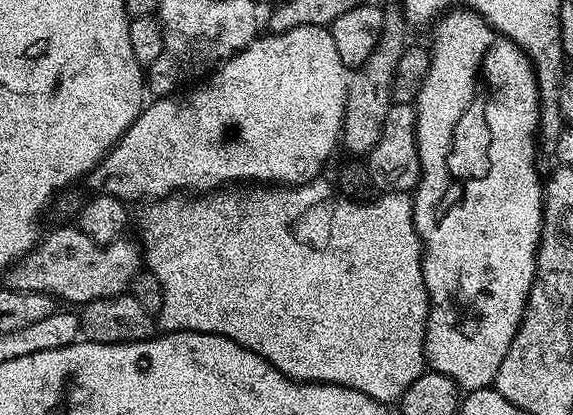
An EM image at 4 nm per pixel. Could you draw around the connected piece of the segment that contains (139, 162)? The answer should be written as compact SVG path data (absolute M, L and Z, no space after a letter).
M293 27L293 31L285 31L274 35L260 36L252 45L242 49L236 57L230 57L206 78L207 85L195 89L188 95L187 101L182 101L179 95L163 95L155 102L148 104L139 114L134 123L127 128L126 133L115 144L114 149L99 162L97 173L103 176L110 192L128 202L144 199L162 199L184 191L194 191L202 195L208 191L218 191L232 183L282 183L285 185L303 185L306 181L314 181L320 176L323 164L331 157L331 152L340 144L343 132L343 115L346 111L347 78L349 70L341 63L341 55L337 55L337 43L333 43L330 28Z

